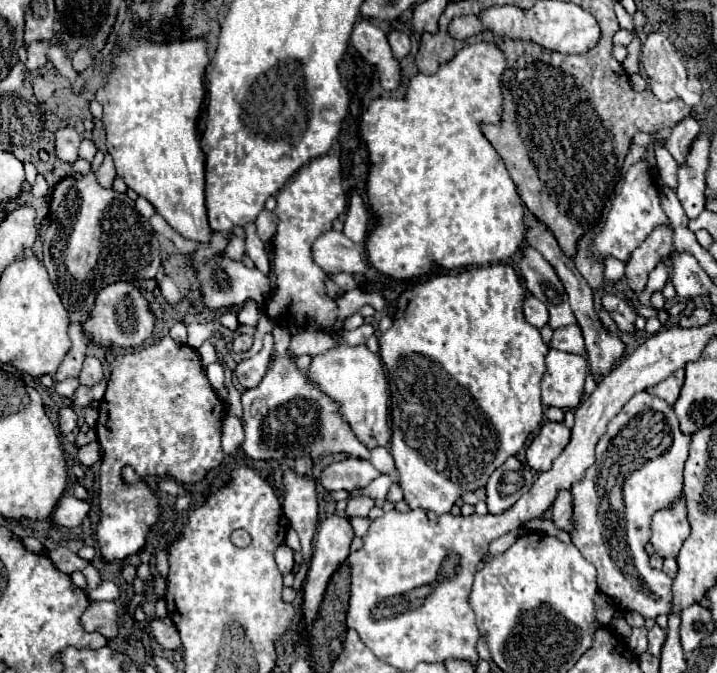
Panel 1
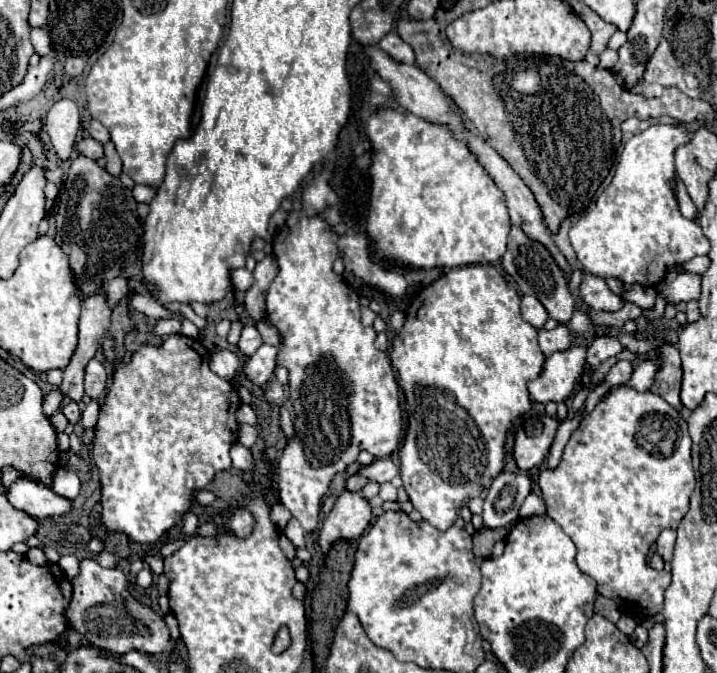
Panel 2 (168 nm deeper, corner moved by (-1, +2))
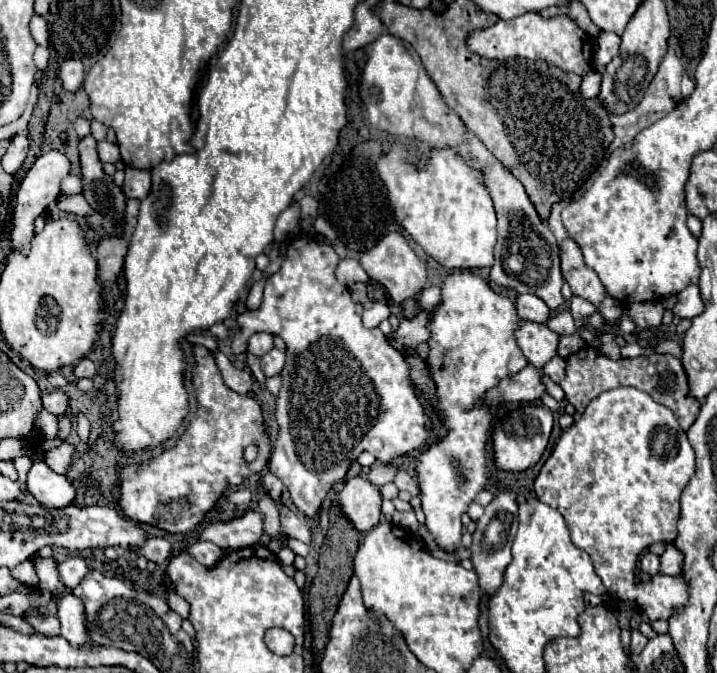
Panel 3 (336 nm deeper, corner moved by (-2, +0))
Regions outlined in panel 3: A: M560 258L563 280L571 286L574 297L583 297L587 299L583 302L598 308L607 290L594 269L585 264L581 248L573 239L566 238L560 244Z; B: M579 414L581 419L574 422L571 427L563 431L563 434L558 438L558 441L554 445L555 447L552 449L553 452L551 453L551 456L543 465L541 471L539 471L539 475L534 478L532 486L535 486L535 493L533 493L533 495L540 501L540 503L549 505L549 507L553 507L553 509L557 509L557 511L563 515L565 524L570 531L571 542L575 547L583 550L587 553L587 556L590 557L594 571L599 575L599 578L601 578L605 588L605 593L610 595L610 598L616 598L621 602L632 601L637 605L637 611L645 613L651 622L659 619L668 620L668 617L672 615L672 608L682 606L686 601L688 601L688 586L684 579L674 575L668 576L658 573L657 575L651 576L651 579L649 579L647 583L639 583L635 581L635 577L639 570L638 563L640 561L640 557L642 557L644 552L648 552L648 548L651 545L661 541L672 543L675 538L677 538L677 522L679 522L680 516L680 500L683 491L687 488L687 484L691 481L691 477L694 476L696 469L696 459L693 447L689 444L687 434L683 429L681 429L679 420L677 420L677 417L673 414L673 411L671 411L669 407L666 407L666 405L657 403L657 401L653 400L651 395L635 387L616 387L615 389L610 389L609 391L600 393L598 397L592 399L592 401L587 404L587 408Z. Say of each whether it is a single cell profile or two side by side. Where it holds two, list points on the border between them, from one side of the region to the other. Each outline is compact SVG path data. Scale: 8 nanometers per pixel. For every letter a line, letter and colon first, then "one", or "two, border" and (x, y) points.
A: one
B: one

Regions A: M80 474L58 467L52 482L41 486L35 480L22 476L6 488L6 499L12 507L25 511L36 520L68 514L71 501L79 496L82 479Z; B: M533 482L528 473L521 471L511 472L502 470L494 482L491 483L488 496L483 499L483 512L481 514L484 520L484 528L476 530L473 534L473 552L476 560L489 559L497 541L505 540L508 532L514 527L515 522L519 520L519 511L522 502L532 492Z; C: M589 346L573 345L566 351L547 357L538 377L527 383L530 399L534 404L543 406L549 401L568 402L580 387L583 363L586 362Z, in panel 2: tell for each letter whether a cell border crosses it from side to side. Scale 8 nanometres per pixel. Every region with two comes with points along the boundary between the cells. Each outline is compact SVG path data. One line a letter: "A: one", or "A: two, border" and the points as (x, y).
A: two, border (46, 486), (58, 494), (70, 501)
B: two, border (514, 523), (512, 522), (497, 529), (484, 528)
C: one

